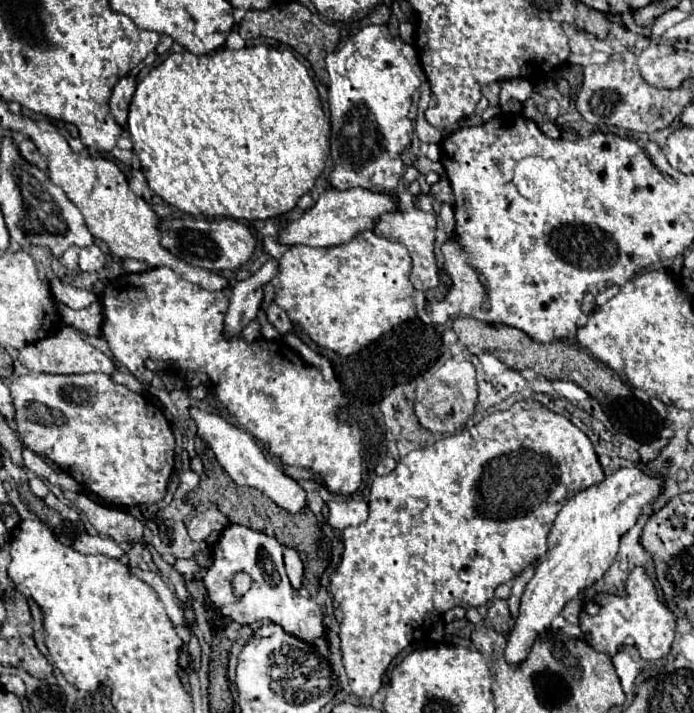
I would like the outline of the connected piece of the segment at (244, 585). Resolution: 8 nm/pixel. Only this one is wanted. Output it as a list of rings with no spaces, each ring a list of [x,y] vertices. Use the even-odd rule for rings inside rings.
[[[235,573],[235,577],[233,577],[233,593],[235,593],[235,597],[245,595],[249,587],[251,587],[251,577],[247,577],[247,573]]]

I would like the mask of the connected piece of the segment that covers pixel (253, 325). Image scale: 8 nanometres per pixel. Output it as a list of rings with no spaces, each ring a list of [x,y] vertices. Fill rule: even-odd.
[[[257,319],[251,321],[251,323],[245,327],[245,331],[243,331],[243,339],[245,339],[247,343],[253,343],[253,341],[261,339],[261,325],[259,325]]]

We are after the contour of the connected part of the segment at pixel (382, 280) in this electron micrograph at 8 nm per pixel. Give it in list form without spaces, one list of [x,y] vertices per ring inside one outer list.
[[[363,231],[351,243],[337,247],[289,247],[277,261],[277,273],[271,279],[275,289],[275,303],[285,309],[289,319],[297,323],[319,348],[339,355],[353,355],[393,325],[413,319],[417,307],[413,301],[413,285],[409,281],[411,257],[403,243],[379,237],[373,231]]]

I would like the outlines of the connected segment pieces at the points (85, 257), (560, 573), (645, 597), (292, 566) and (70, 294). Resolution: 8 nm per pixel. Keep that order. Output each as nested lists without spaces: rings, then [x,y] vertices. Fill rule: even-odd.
[[[97,245],[81,249],[81,253],[79,253],[79,267],[81,267],[81,271],[97,273],[97,271],[103,269],[103,265],[105,265],[105,255],[101,253],[101,249]]]
[[[637,467],[617,469],[597,485],[575,493],[563,505],[549,531],[549,557],[539,561],[535,575],[527,583],[521,597],[519,615],[505,647],[507,663],[519,665],[535,637],[551,625],[551,619],[561,613],[565,603],[603,577],[615,561],[619,537],[635,525],[641,509],[651,505],[661,493],[661,483],[663,481],[659,477],[649,477]]]
[[[635,567],[627,579],[627,595],[599,595],[597,597],[601,609],[597,615],[587,615],[583,611],[581,615],[581,627],[589,635],[589,645],[601,653],[613,655],[615,651],[623,649],[623,643],[627,637],[633,639],[633,645],[637,645],[639,655],[643,659],[661,659],[669,653],[673,637],[675,637],[675,617],[669,611],[665,603],[659,601],[653,579],[645,573],[643,567]]]
[[[285,549],[283,555],[285,555],[285,567],[287,567],[289,581],[291,581],[291,585],[295,589],[299,589],[301,587],[301,579],[303,579],[303,563],[301,563],[297,551],[293,551],[293,549]]]
[[[57,277],[51,281],[51,291],[53,291],[57,301],[61,301],[63,305],[67,305],[71,309],[83,309],[95,301],[95,293],[91,293],[87,289],[73,287],[73,285],[57,279]]]

